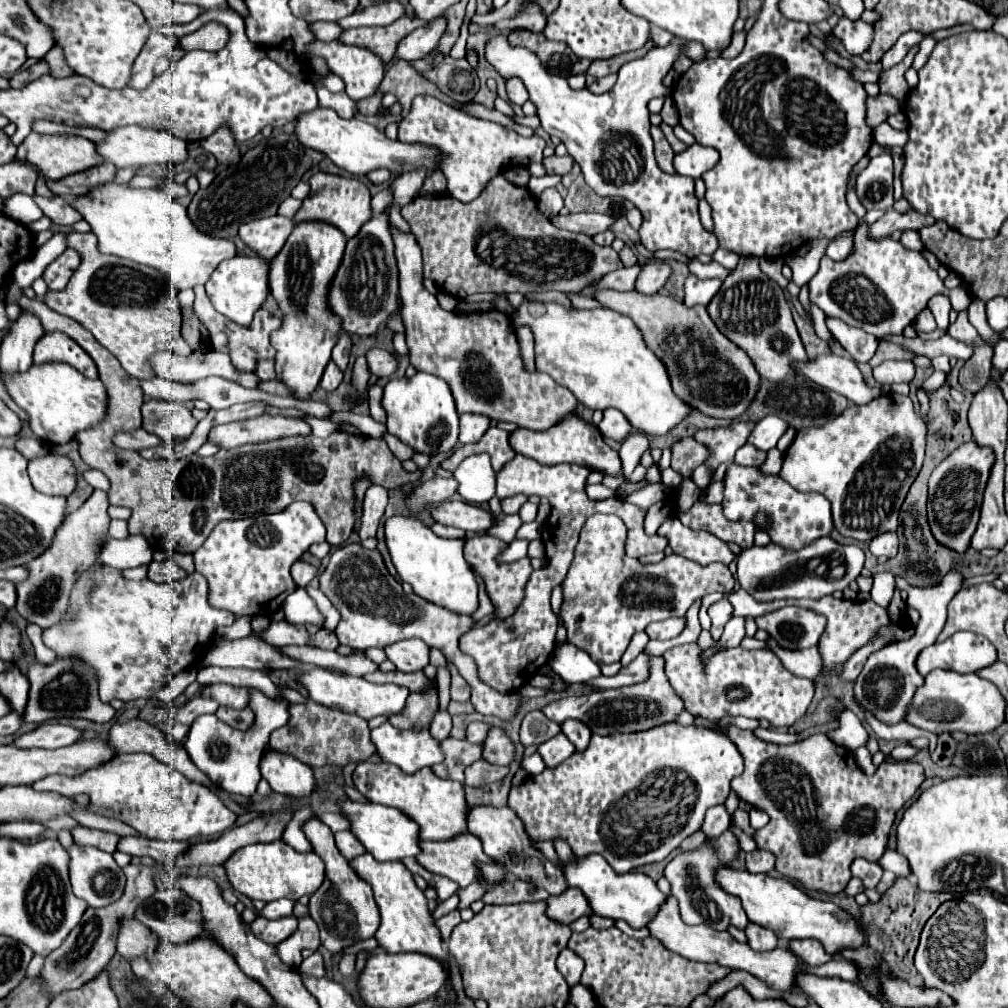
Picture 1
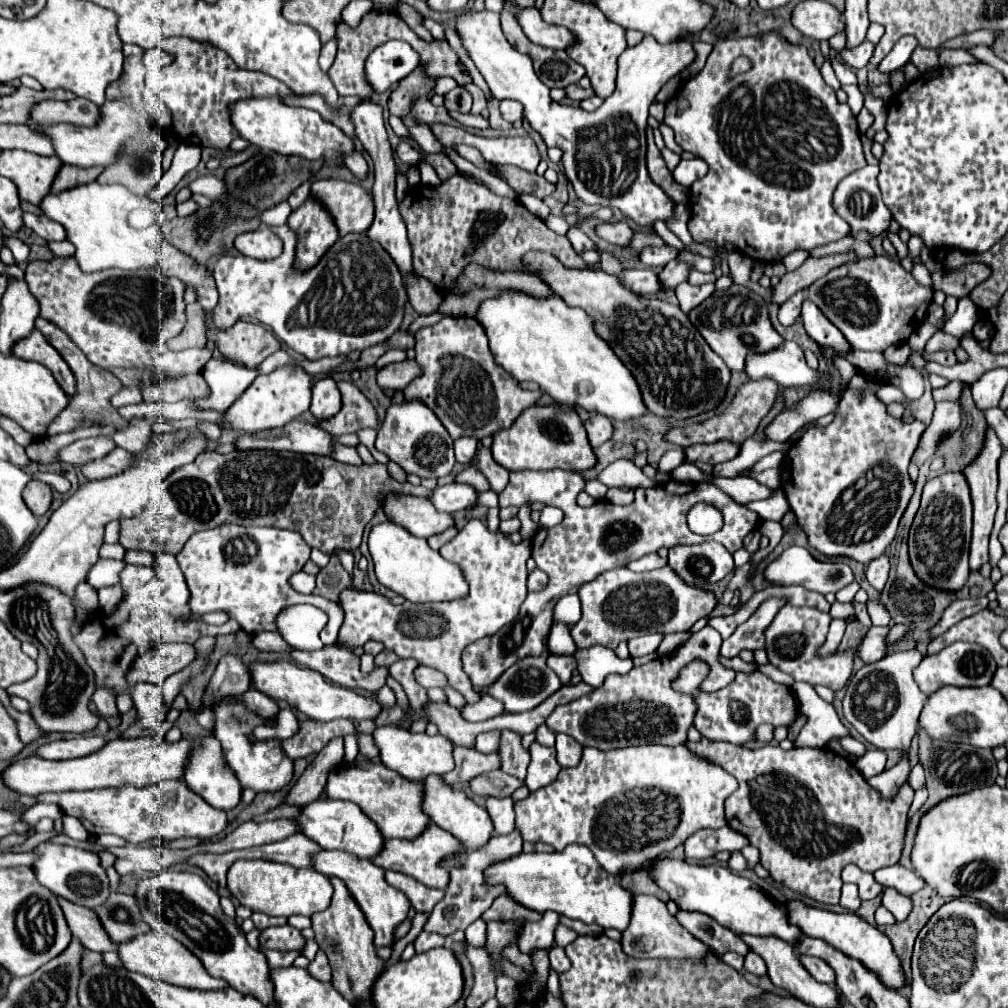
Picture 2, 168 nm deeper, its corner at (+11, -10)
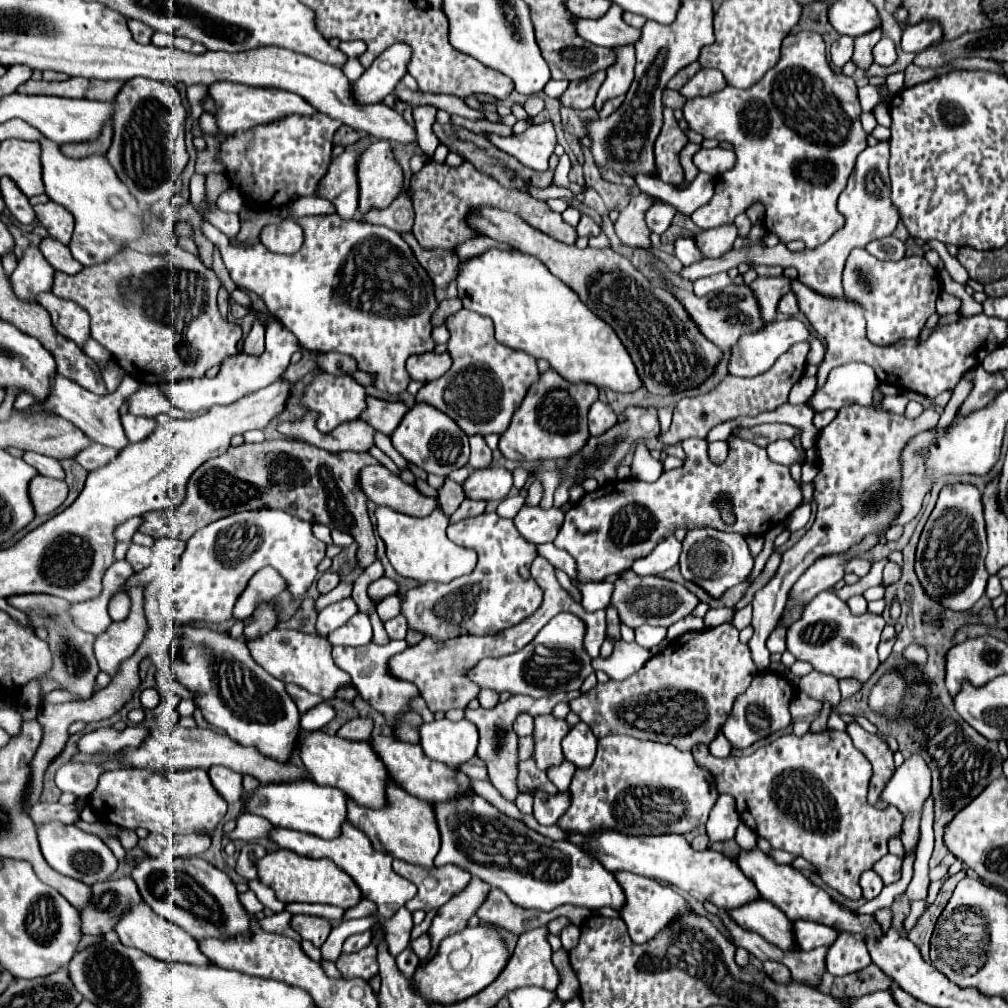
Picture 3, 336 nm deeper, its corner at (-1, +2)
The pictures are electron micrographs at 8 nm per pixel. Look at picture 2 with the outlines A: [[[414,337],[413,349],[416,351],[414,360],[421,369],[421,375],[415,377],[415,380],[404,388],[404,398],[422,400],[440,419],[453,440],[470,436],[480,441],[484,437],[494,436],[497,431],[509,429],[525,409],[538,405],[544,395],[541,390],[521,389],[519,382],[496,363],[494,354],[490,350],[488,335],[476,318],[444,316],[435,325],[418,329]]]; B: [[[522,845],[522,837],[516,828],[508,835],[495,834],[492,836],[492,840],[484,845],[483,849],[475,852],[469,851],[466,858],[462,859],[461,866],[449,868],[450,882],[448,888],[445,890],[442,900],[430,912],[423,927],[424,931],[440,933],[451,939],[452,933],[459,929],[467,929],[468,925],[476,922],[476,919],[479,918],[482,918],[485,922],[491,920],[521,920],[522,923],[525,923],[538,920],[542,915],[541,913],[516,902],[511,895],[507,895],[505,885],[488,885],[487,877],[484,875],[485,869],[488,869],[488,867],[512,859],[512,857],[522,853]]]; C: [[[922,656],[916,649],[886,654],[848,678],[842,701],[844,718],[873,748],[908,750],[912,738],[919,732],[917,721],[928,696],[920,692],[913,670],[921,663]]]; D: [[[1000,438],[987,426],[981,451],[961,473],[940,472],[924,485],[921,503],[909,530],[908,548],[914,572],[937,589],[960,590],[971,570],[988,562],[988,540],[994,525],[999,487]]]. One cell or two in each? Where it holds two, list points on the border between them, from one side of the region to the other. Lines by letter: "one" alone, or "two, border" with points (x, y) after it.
A: one
B: two, border (506, 894), (501, 893), (482, 913), (481, 917)
C: one
D: two, border (963, 472), (969, 487), (972, 503), (972, 528), (968, 549), (968, 566), (970, 570)

